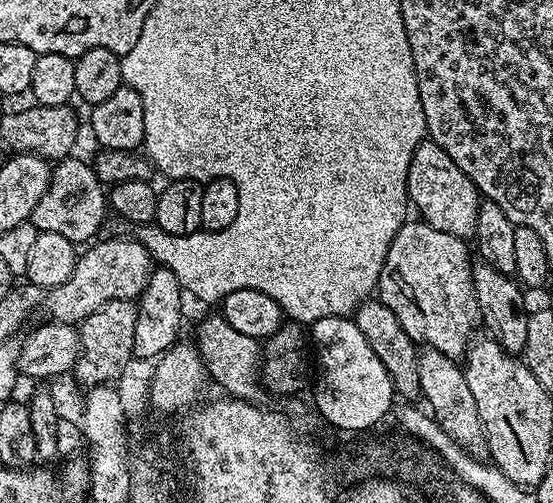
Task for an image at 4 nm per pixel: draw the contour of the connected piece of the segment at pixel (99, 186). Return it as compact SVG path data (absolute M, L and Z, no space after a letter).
M75 157L60 158L54 163L49 188L45 188L45 196L41 196L37 208L33 208L30 222L39 229L39 232L57 232L57 236L65 236L65 240L76 244L87 241L90 243L96 237L94 234L102 228L103 220L109 216L109 194L99 177L95 175L94 165L90 161L82 162Z

